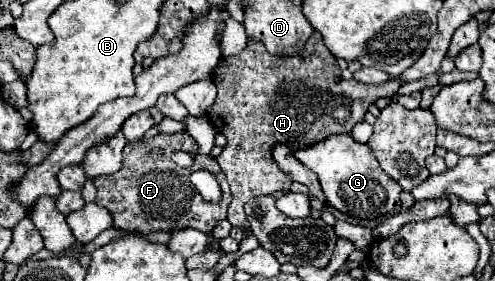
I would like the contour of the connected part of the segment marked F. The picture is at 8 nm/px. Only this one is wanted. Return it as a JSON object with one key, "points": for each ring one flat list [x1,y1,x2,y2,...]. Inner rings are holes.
{"points":[[188,132,156,134,152,140,140,140,134,144,126,144,124,156,122,156,122,168,108,176,96,176,92,182,98,188,96,204,104,206,112,212,114,226,122,228,122,230,130,230,130,232,142,232,142,234,158,232,158,230,170,232,170,230,182,230,182,228,196,228,202,232,212,232,214,226,226,218,226,208,232,200,230,188,226,184,226,178,224,178,216,158,198,154,198,144],[154,148,162,148,164,158,160,158,160,160,148,158,148,152],[178,150,196,154,194,164,190,168,182,168,182,166,174,164,172,154],[194,170,208,170,216,176,216,180,224,192,220,202,216,202,216,204,204,202,200,192,188,180]]}

